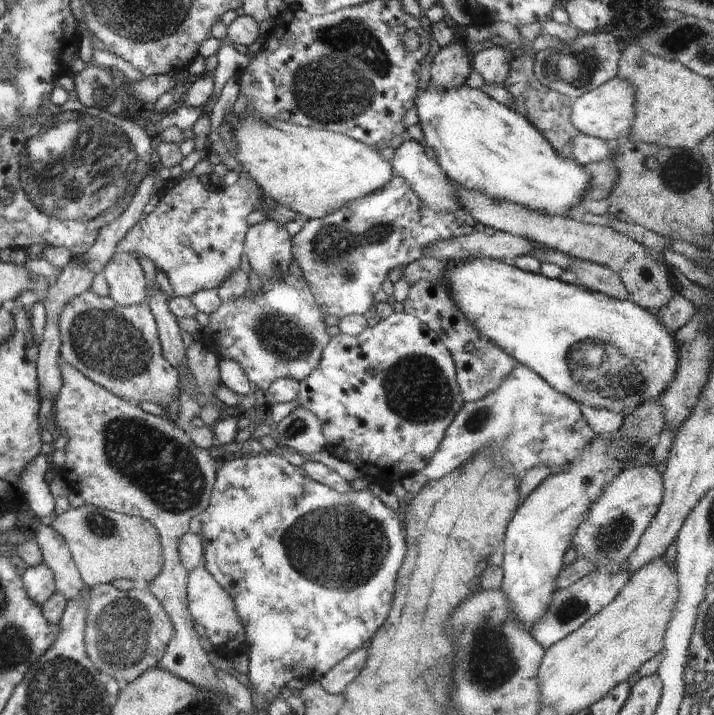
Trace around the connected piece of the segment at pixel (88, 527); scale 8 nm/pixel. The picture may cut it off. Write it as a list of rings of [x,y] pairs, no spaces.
[[[85,503],[79,508],[71,507],[54,520],[49,520],[48,525],[64,537],[81,579],[87,587],[108,584],[117,578],[128,578],[137,585],[147,585],[162,570],[163,546],[158,530],[142,517],[104,510]]]

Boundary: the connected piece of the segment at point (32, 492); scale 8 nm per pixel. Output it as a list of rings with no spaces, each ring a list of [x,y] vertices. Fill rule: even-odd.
[[[40,453],[34,460],[30,460],[24,472],[20,474],[21,480],[18,480],[18,488],[23,489],[26,500],[30,503],[30,510],[39,520],[48,520],[55,503],[55,498],[44,479],[50,469],[50,461],[47,457]]]

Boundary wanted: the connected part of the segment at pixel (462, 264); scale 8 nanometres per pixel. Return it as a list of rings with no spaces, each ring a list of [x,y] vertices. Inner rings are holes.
[[[476,258],[466,261],[457,261],[448,263],[446,266],[446,274],[444,274],[445,283],[449,286],[452,293],[452,300],[458,304],[458,308],[464,311],[464,316],[468,318],[468,322],[472,324],[472,328],[482,333],[484,338],[488,338],[492,344],[496,344],[511,356],[516,364],[524,365],[530,368],[534,374],[538,374],[546,384],[549,384],[554,390],[569,396],[577,403],[591,406],[597,409],[608,409],[612,412],[621,413],[624,416],[632,414],[632,411],[640,404],[648,402],[648,400],[657,401],[662,394],[666,392],[668,386],[674,378],[678,370],[678,347],[676,346],[676,338],[673,333],[666,330],[666,326],[660,322],[655,312],[644,310],[641,306],[634,304],[630,300],[621,301],[605,294],[600,294],[584,285],[572,285],[564,281],[546,278],[541,274],[534,274],[523,271],[516,265],[506,264],[504,261]]]

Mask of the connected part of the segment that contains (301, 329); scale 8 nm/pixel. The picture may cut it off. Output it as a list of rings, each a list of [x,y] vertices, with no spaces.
[[[290,270],[282,278],[266,280],[259,292],[247,291],[236,300],[220,304],[218,310],[214,310],[209,317],[207,330],[209,333],[217,334],[210,336],[210,346],[214,351],[221,354],[220,361],[225,357],[238,363],[247,376],[252,390],[263,395],[267,387],[279,378],[289,378],[301,381],[310,375],[310,372],[318,366],[321,354],[330,336],[326,333],[326,324],[322,310],[318,308],[311,288],[308,288],[303,277],[297,277]]]

